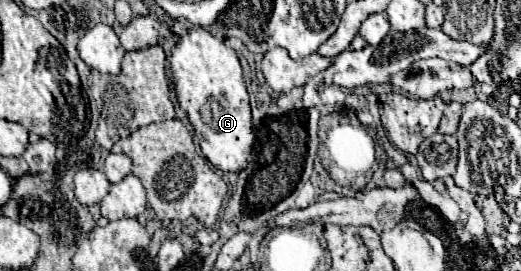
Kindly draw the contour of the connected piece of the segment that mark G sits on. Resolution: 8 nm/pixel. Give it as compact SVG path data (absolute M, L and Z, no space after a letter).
M190 30L176 44L170 56L176 96L180 106L188 112L188 120L200 140L204 156L222 172L242 172L254 146L254 130L250 116L248 92L242 78L242 66L236 52L208 30Z

